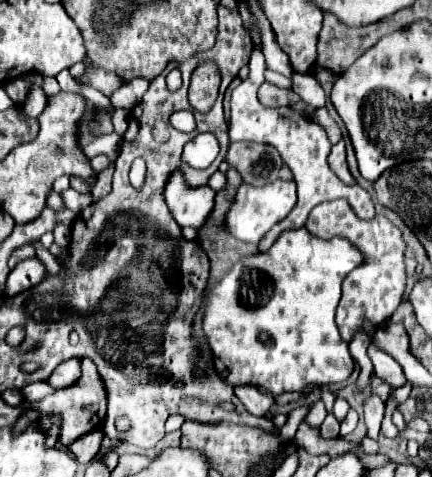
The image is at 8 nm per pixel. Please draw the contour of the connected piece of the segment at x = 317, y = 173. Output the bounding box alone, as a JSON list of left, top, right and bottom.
[227,50,375,250]

